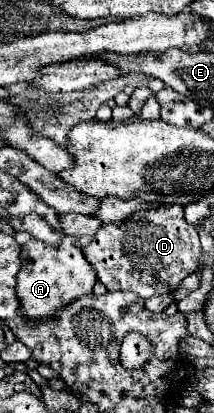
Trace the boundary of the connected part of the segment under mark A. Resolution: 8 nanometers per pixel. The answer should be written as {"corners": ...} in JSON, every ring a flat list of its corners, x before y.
{"corners":[[64,236,62,242,46,244,42,240,30,240,22,246,22,270,18,272,18,300,22,314,28,318,50,318,62,306,72,300,90,294,94,282,98,280,90,262,82,254,82,246,90,244,92,238,70,238]]}

